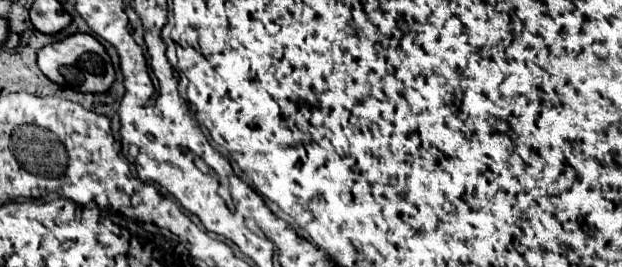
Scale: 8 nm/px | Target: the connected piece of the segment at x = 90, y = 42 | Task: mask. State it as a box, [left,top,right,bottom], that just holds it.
[38,33,114,93]

